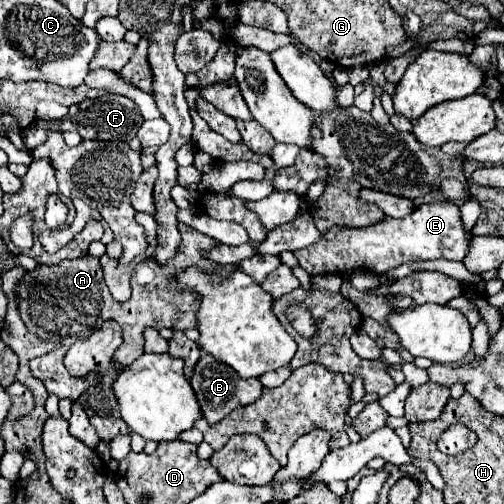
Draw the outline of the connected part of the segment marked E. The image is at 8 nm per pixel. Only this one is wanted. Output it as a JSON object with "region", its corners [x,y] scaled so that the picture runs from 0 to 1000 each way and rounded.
{"region":[[[847,403],[831,407],[819,427],[804,435],[764,435],[740,450],[724,454],[657,454],[641,466],[637,478],[585,498],[593,526],[613,546],[637,542],[673,542],[685,546],[692,534],[748,538],[764,542],[776,530],[788,530],[808,518],[843,518],[843,514],[895,514],[919,518],[938,466],[923,458],[915,438],[915,419],[903,403]]]}

